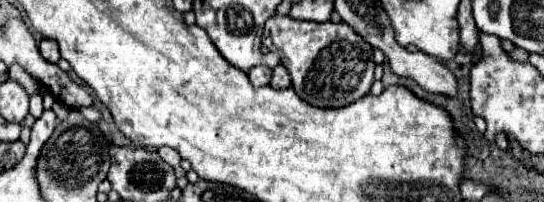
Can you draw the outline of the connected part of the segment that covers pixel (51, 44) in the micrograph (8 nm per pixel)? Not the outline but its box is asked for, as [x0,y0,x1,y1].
[40,38,60,62]

